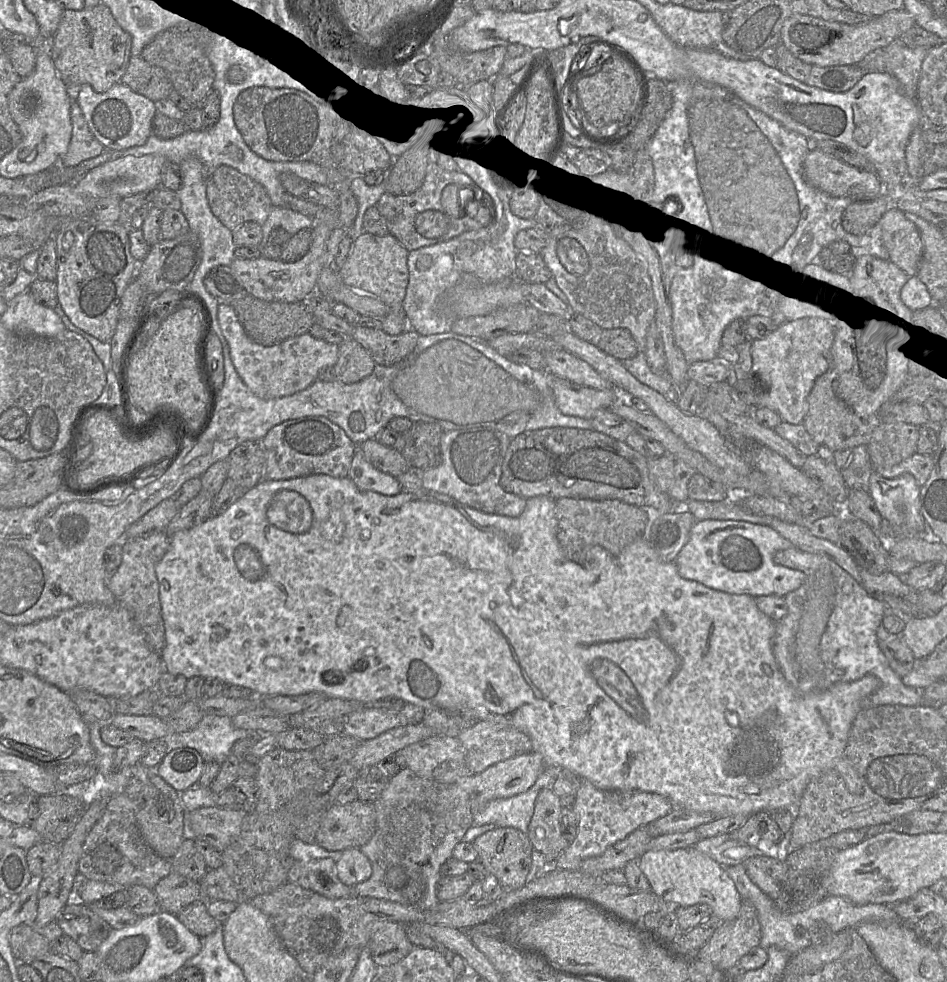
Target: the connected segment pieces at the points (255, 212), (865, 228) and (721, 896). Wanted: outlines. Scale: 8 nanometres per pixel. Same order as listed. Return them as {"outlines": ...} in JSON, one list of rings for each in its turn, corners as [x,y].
{"outlines":[[[[227,165],[211,170],[207,199],[212,213],[231,231],[248,221],[263,225],[273,206],[266,189],[260,183]]],[[[885,195],[873,200],[853,202],[842,216],[842,226],[851,235],[864,235],[879,222],[890,206]]],[[[694,846],[676,850],[646,850],[637,860],[651,891],[673,907],[706,904],[721,922],[734,920],[742,899],[726,869]]]]}

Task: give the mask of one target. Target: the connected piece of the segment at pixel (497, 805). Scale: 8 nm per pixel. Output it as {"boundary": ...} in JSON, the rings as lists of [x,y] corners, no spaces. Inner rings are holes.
{"boundary":[[[544,767],[527,791],[488,802],[474,815],[473,825],[492,824],[496,827],[513,827],[528,834],[538,793],[543,788],[551,787],[559,769],[558,767]]]}

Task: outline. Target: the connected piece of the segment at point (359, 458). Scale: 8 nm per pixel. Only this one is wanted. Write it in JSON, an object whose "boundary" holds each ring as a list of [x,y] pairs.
{"boundary":[[[359,447],[355,451],[348,477],[362,491],[373,491],[387,496],[395,496],[401,492],[398,479],[375,468],[366,460]]]}

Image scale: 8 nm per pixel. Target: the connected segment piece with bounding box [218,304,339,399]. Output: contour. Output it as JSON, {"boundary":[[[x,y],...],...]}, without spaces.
{"boundary":[[[219,305],[218,322],[238,375],[251,392],[261,399],[290,396],[308,388],[317,380],[322,368],[334,367],[339,359],[339,345],[317,339],[308,332],[272,346],[260,345],[247,335],[231,305]]]}

